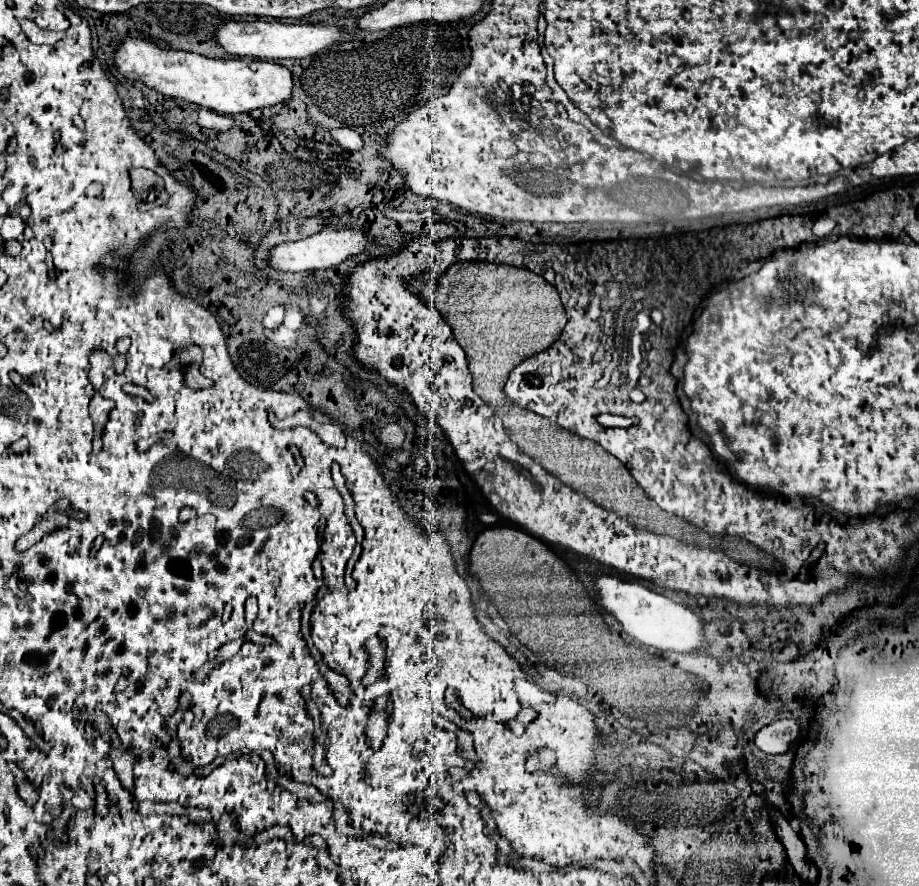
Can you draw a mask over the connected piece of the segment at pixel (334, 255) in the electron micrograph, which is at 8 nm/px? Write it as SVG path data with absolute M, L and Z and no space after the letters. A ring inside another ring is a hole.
M322 230L318 234L312 234L310 238L284 242L270 248L266 264L278 272L308 272L308 270L332 268L344 262L348 256L364 252L368 246L370 246L370 236L366 236L360 230Z

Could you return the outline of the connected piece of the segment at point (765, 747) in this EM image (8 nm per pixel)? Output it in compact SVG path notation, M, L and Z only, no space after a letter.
M778 720L770 726L760 728L754 734L754 744L768 754L782 754L792 748L792 744L800 738L800 728L796 720Z

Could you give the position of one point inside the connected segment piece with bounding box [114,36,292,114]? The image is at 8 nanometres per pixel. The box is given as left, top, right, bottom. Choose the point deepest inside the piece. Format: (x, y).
(228, 86)

